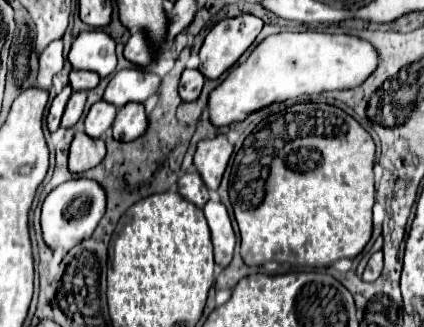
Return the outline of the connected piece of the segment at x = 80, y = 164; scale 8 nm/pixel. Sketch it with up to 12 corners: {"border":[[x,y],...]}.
{"border":[[75,133],[69,171],[83,173],[105,157],[105,141]]}

